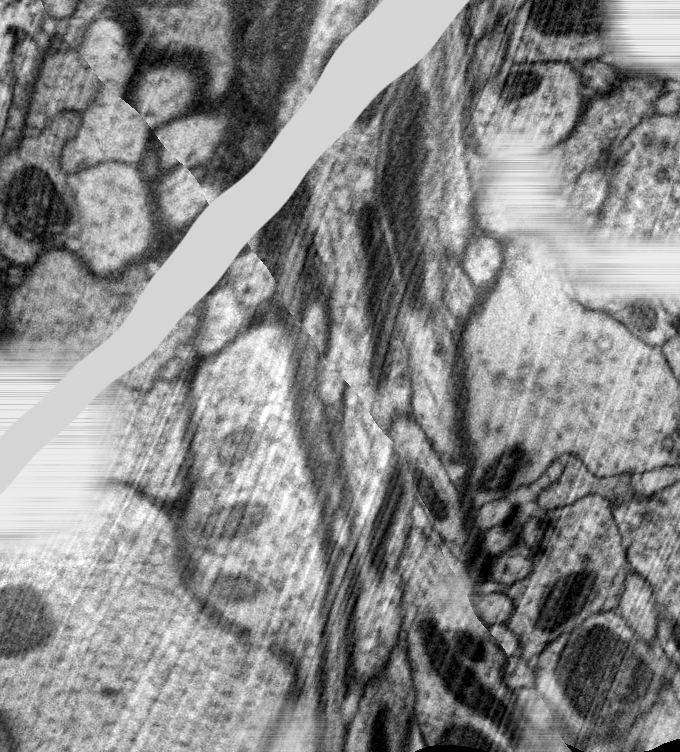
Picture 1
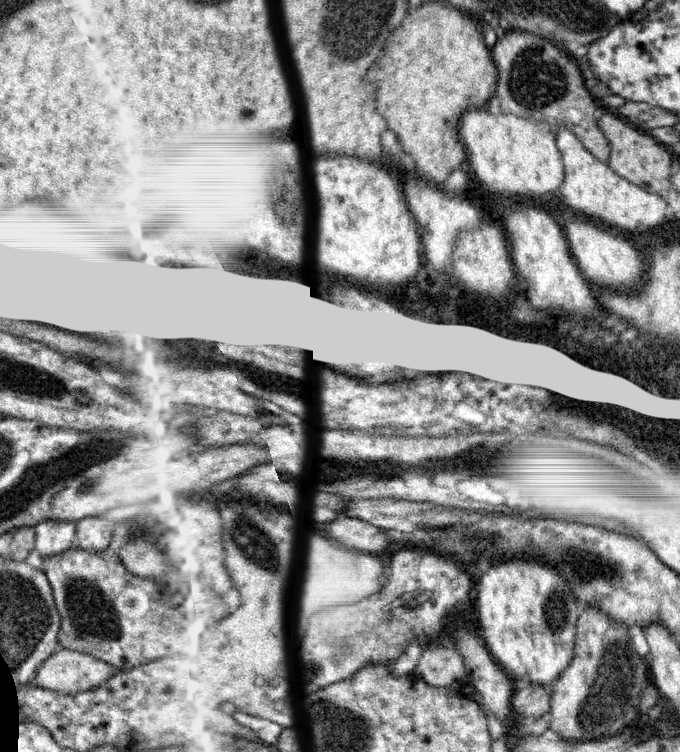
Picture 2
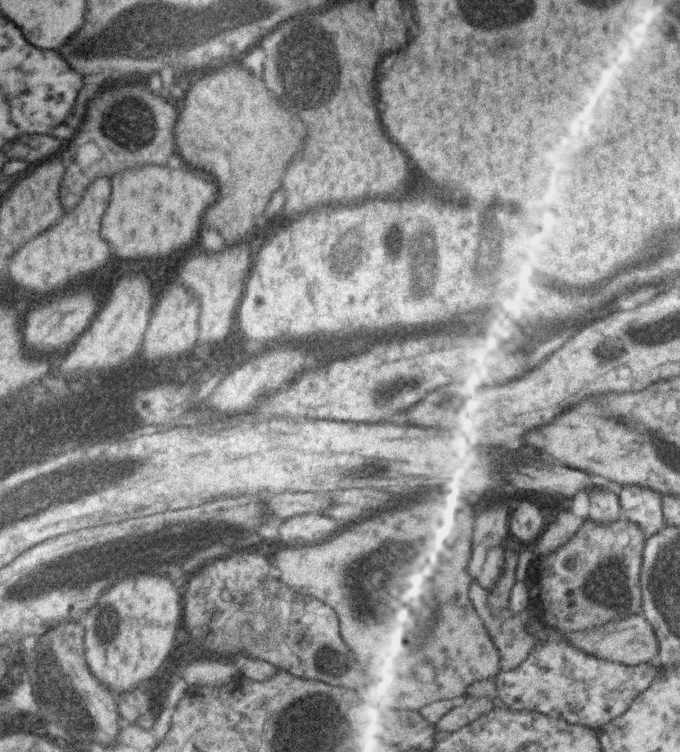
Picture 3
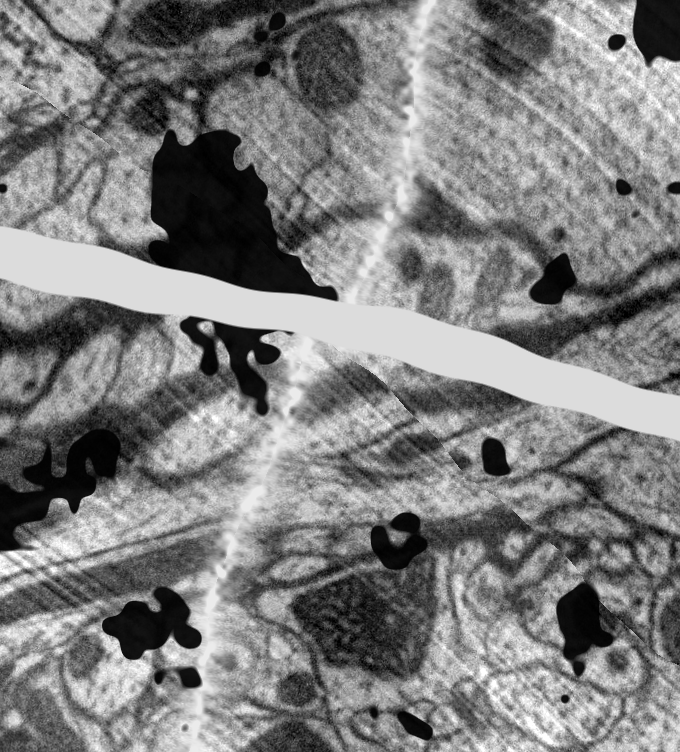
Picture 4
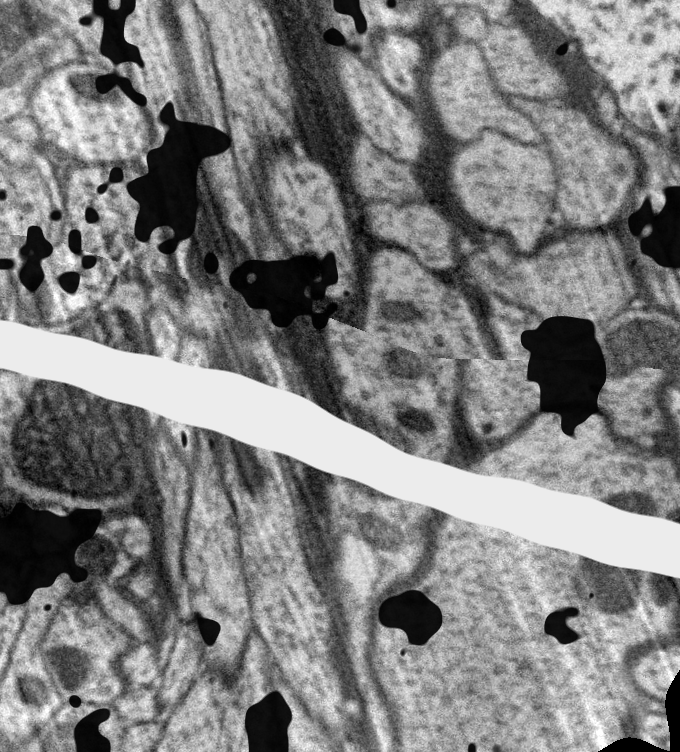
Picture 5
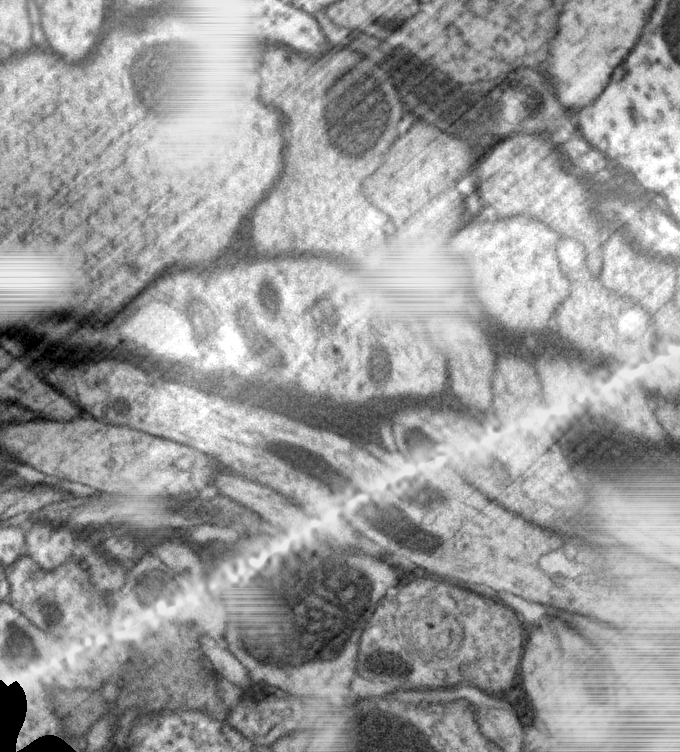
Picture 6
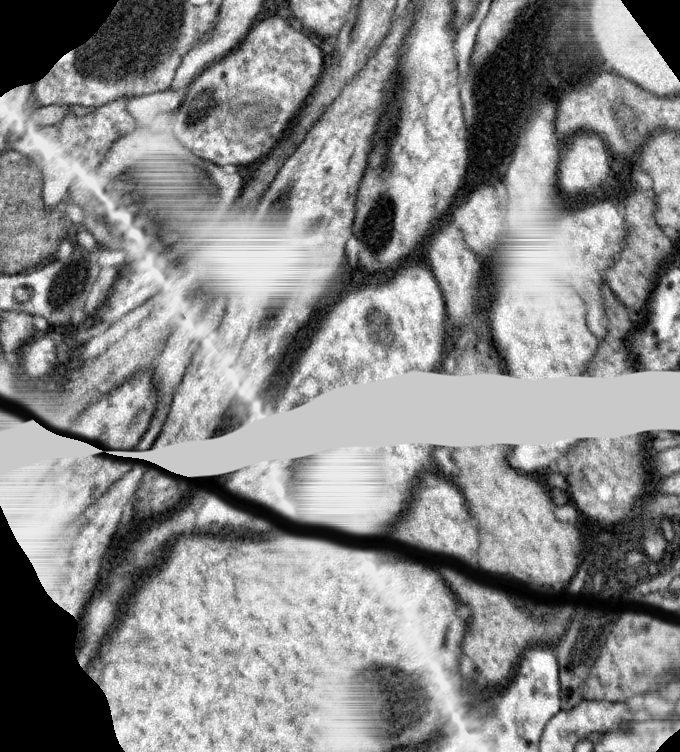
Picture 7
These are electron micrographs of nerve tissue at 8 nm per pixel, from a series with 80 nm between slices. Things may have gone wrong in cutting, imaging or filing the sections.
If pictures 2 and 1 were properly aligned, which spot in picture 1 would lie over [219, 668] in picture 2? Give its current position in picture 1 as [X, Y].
[635, 459]

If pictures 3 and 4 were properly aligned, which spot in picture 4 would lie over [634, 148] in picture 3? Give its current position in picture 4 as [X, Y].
[663, 107]

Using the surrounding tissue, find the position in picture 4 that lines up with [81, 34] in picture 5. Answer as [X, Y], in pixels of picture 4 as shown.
[31, 691]

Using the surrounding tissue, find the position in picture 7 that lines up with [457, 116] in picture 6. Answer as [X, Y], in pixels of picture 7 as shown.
[603, 575]

